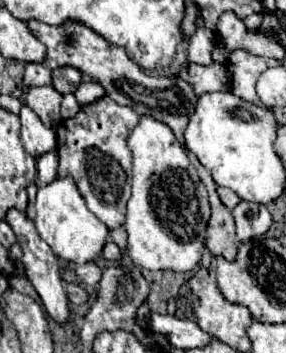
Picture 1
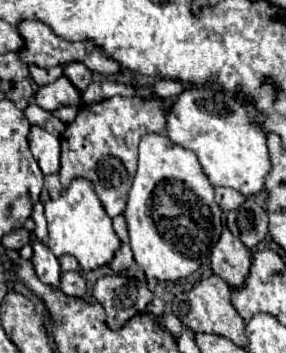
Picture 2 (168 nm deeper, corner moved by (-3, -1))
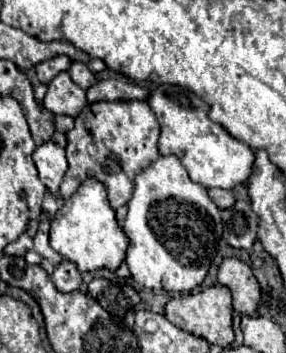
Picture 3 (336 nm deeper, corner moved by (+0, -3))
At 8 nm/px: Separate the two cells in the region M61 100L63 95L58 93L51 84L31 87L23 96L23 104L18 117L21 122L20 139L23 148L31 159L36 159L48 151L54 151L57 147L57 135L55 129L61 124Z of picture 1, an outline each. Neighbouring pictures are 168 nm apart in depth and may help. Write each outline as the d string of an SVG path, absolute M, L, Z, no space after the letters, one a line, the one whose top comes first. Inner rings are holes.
M51 84L31 87L23 96L23 104L39 116L45 127L54 130L58 128L62 120L61 100L63 95L58 93Z
M22 104L18 117L21 122L20 139L31 159L34 160L48 151L56 150L56 131L45 127L34 111Z

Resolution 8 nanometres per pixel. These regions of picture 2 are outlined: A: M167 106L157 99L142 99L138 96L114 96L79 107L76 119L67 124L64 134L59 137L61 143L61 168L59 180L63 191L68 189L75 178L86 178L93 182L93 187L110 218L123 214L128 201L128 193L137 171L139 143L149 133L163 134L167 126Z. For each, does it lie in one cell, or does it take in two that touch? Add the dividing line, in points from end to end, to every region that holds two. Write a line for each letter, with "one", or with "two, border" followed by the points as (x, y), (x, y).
A: one

